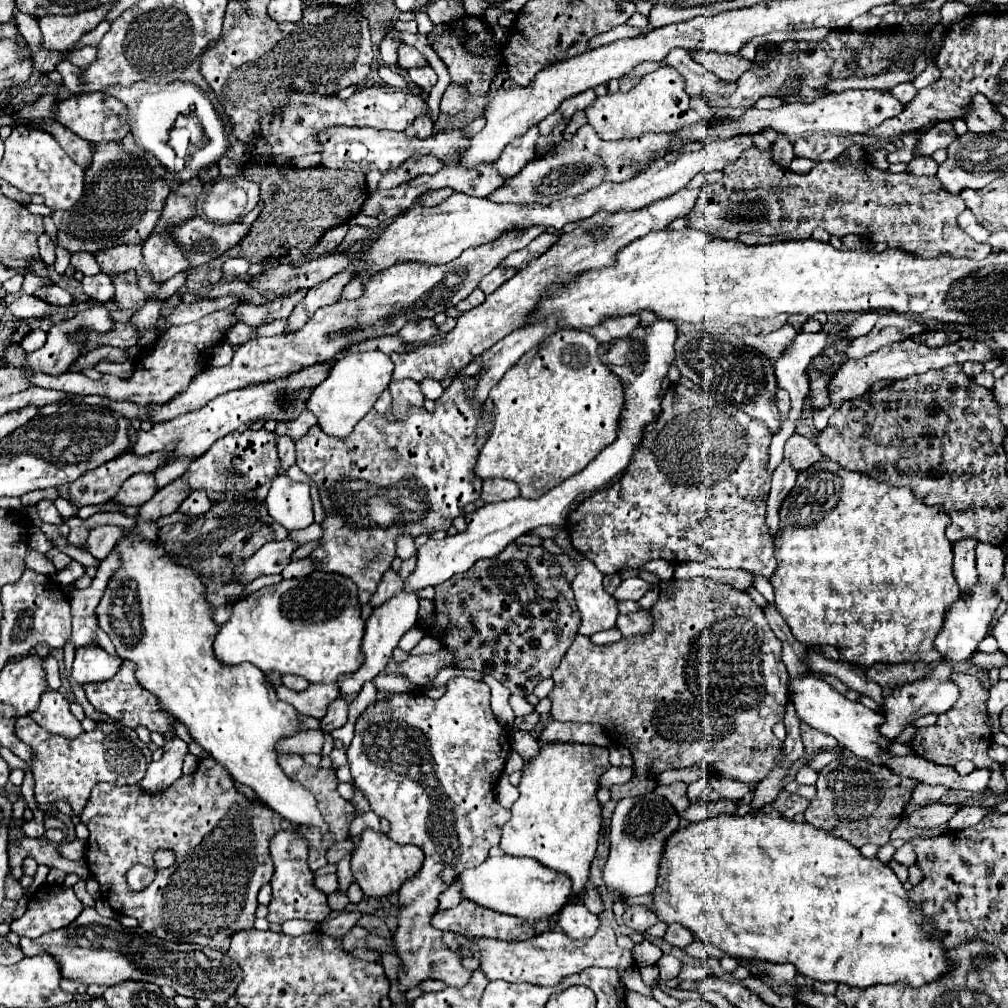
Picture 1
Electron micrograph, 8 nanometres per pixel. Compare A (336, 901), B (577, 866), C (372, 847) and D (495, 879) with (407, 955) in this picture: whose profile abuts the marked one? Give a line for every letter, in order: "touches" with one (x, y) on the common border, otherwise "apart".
A: apart
B: touches (503, 826)
C: touches (410, 844)
D: touches (469, 867)

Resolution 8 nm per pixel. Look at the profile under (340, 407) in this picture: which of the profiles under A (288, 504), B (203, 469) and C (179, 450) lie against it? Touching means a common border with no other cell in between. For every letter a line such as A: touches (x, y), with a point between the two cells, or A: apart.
A: apart
B: apart
C: touches (317, 384)

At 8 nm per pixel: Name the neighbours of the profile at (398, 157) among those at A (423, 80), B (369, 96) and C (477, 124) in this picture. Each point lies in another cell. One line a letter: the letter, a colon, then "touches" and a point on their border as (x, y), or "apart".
A: apart
B: touches (353, 126)
C: touches (465, 134)

